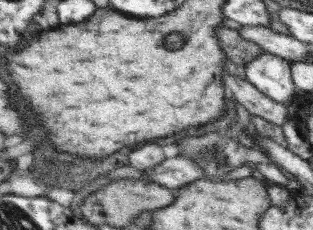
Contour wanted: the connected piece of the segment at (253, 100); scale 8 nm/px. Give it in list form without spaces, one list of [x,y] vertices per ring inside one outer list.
[[[224,74],[222,80],[230,88],[230,94],[232,94],[230,98],[237,106],[242,105],[251,116],[264,118],[279,127],[290,119],[290,115],[285,111],[286,105],[281,105],[264,96],[248,81],[230,74]]]

